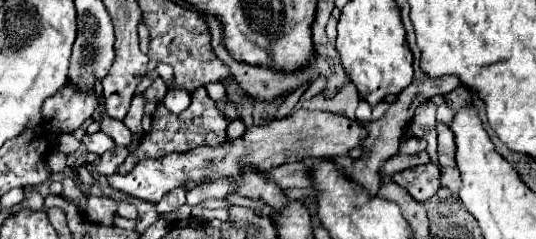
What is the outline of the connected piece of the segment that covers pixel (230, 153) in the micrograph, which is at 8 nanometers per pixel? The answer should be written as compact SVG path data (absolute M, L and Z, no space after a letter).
M298 110L282 120L274 120L266 126L252 126L246 130L242 138L234 142L224 142L222 146L198 146L188 150L186 154L166 154L158 160L140 160L132 172L128 174L112 174L108 182L112 188L118 188L130 196L160 202L164 194L174 188L184 188L186 182L200 184L204 180L218 182L222 178L230 178L230 174L238 174L238 166L246 162L246 166L258 166L258 170L266 170L266 174L282 166L286 162L298 162L302 158L326 158L326 156L348 156L352 148L358 148L366 138L366 128L358 120L350 120L332 112L308 112Z

